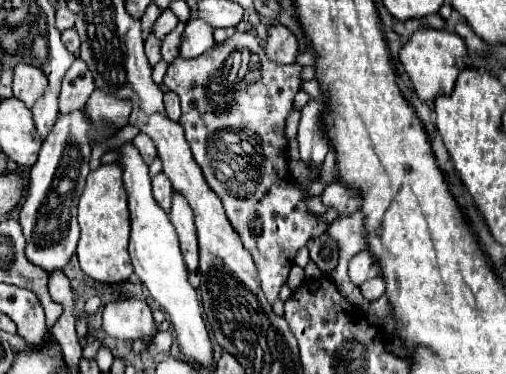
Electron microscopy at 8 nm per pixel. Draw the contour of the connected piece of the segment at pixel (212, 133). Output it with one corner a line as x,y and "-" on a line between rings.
236,32
226,42
214,44
194,60
176,58
168,66
164,86
180,96
182,116
178,122
186,132
192,156
202,168
208,186
222,200
226,216
242,238
244,248
252,254
268,302
276,304
280,288
288,280
296,252
306,246
308,240
322,236
328,228
324,222
316,220
316,216
304,204
304,194
320,196
324,184
314,180
314,184
304,186
288,174
288,142
284,138
284,122
292,110
292,100
300,90
300,66
282,66
266,60
262,44
256,36
250,32

